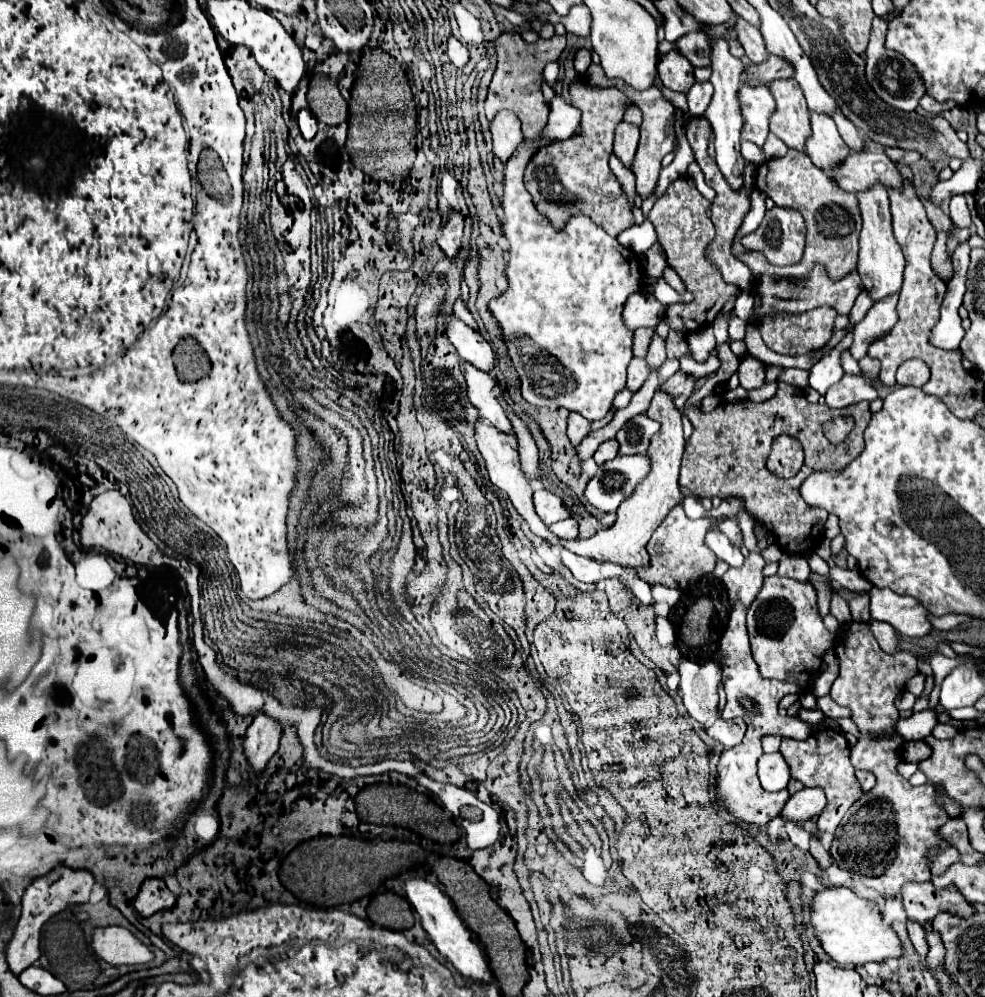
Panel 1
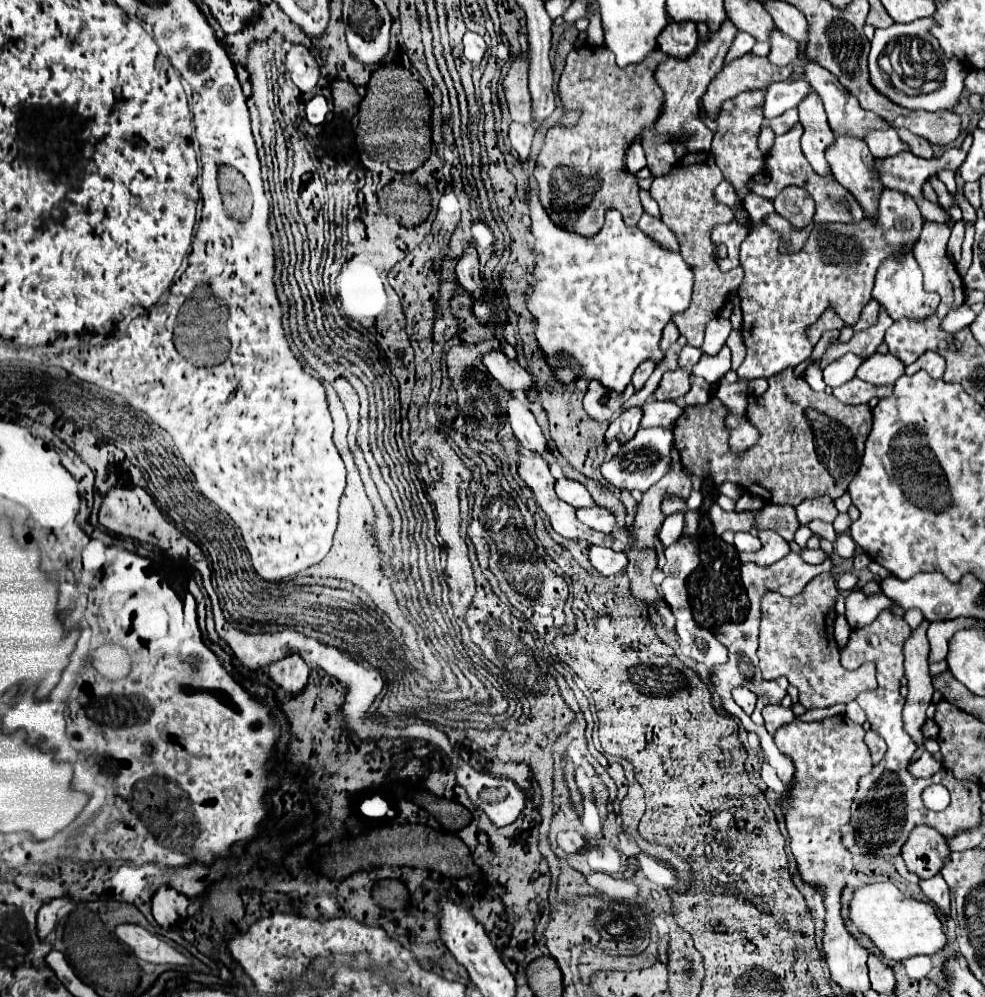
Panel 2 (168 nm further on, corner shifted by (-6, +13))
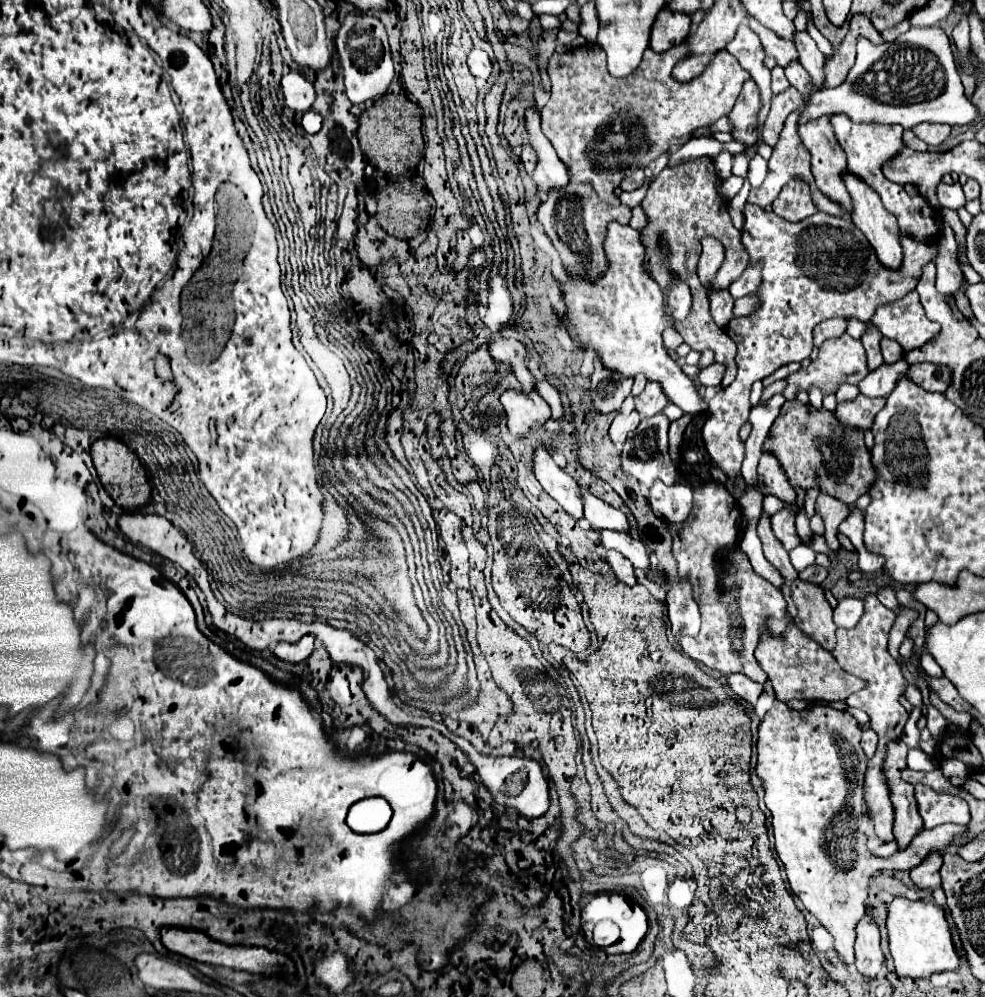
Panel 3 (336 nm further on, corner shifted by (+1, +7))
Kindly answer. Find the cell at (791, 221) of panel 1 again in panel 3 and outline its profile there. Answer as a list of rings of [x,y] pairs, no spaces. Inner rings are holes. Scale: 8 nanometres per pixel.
[[[801,177],[789,181],[789,185],[785,185],[785,189],[773,201],[773,211],[779,217],[785,217],[787,221],[801,221],[817,213],[811,199],[809,181],[801,181]]]

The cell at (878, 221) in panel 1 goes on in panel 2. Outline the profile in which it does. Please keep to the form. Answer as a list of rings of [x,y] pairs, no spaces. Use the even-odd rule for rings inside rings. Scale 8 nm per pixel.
[[[902,247],[898,257],[890,255],[890,259],[884,259],[884,263],[878,267],[872,297],[888,311],[888,315],[892,319],[900,319],[900,317],[924,319],[924,317],[932,315],[938,307],[938,295],[930,295],[922,287],[920,265],[916,263],[916,259],[908,247]]]

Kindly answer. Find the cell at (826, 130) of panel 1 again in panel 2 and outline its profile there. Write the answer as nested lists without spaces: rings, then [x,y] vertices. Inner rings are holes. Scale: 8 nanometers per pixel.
[[[836,135],[832,147],[828,147],[828,151],[826,151],[826,159],[828,159],[828,165],[830,165],[836,181],[840,185],[844,185],[858,199],[858,203],[864,207],[866,219],[872,219],[872,213],[876,211],[876,203],[878,203],[878,197],[884,187],[878,183],[878,177],[872,171],[874,157],[872,157],[868,145],[862,139],[852,139],[850,135]]]

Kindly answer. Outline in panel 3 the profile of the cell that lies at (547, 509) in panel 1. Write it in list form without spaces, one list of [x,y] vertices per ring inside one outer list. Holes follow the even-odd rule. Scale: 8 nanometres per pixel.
[[[583,491],[581,497],[583,497],[583,507],[585,507],[585,519],[589,521],[593,531],[611,529],[611,531],[619,531],[619,533],[629,533],[631,523],[623,511],[597,499],[589,491]]]

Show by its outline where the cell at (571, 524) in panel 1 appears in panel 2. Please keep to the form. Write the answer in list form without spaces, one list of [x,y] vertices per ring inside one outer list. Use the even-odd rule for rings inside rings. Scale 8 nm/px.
[[[588,507],[588,509],[578,509],[576,511],[576,519],[584,525],[588,525],[590,529],[596,529],[596,531],[612,531],[616,529],[616,521],[614,521],[614,515],[608,511],[608,509],[602,509],[602,507]]]

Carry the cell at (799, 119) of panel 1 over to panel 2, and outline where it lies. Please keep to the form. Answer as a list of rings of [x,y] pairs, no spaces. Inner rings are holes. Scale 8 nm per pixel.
[[[810,91],[804,97],[804,101],[800,101],[798,113],[800,113],[800,123],[804,127],[802,151],[808,163],[814,167],[814,171],[818,171],[820,175],[828,175],[830,167],[824,159],[824,149],[832,143],[834,135],[832,135],[832,129],[828,127],[826,113],[816,91]]]

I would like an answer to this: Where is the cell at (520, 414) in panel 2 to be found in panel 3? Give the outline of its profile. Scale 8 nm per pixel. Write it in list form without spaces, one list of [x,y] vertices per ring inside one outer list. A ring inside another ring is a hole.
[[[539,447],[535,451],[533,463],[535,463],[535,475],[543,485],[543,489],[563,507],[565,513],[569,513],[575,519],[581,519],[583,501],[581,501],[579,483],[553,461],[553,457],[545,447]]]

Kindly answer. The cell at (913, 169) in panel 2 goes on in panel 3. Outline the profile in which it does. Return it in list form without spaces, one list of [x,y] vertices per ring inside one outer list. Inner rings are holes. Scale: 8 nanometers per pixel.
[[[945,223],[945,235],[941,235],[937,249],[939,249],[939,255],[935,257],[937,291],[943,295],[955,295],[955,291],[963,283],[963,273],[957,261],[957,241],[953,237],[953,229],[947,223]]]

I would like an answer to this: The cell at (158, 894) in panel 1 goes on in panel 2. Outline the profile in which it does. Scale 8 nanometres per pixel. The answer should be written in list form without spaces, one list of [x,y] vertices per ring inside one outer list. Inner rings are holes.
[[[162,887],[160,891],[156,891],[150,899],[150,907],[156,923],[162,927],[174,927],[188,915],[188,899],[170,887]]]

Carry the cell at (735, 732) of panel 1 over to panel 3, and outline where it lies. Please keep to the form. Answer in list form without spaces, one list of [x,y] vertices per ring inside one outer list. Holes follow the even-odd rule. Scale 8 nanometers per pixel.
[[[733,673],[727,679],[727,685],[741,697],[745,705],[755,705],[759,695],[763,693],[763,685],[757,685],[757,681],[745,677],[745,673]]]

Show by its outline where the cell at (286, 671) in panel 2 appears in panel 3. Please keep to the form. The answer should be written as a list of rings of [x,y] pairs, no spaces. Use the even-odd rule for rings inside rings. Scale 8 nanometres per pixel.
[[[305,635],[299,641],[295,641],[293,645],[289,645],[287,641],[279,643],[273,653],[279,659],[291,661],[291,663],[299,663],[299,661],[305,661],[313,653],[313,647],[315,647],[315,637],[313,635]]]

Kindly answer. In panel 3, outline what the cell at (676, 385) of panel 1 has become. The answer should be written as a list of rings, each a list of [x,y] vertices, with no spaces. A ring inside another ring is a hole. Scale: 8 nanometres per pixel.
[[[647,383],[643,393],[639,393],[635,397],[635,407],[641,417],[651,417],[651,415],[663,411],[665,405],[667,405],[667,397],[665,397],[661,385],[657,385],[657,383]]]

